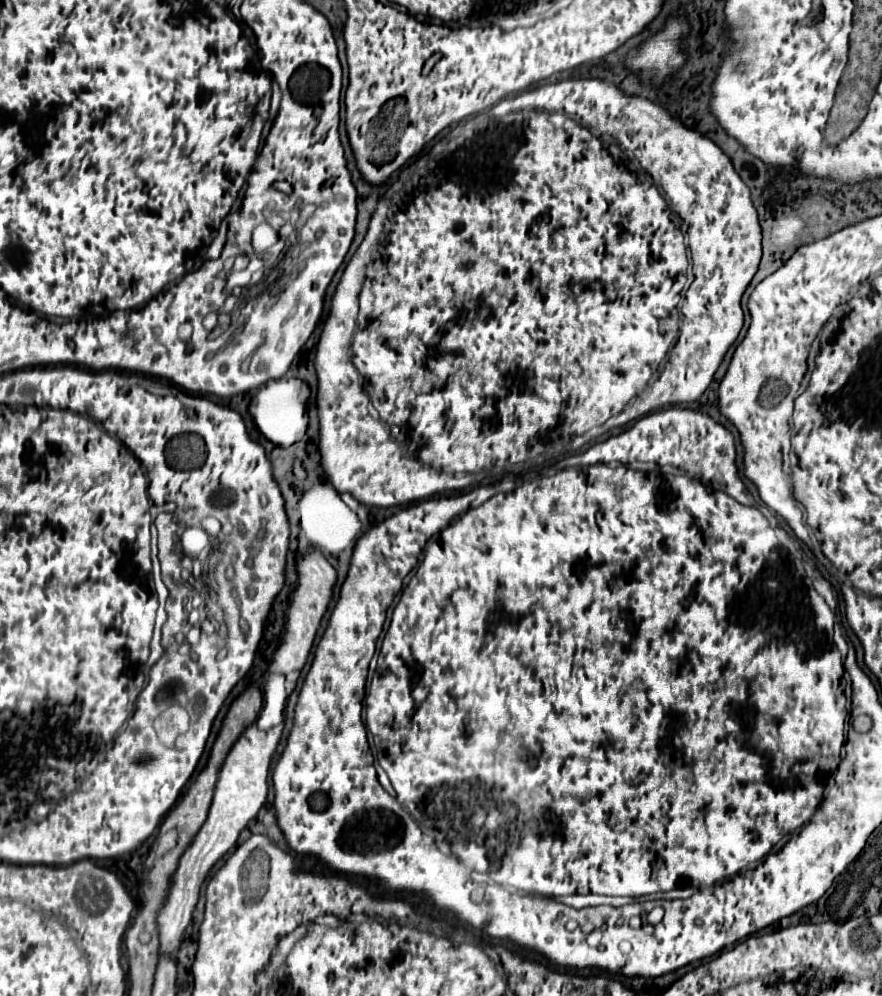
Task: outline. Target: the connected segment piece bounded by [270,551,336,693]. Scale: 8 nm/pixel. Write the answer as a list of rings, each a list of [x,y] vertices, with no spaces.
[[[308,551],[298,561],[298,587],[292,593],[292,601],[288,607],[288,621],[286,621],[286,633],[280,643],[280,647],[274,651],[274,659],[270,665],[270,673],[280,673],[286,677],[286,691],[292,693],[296,687],[296,681],[300,677],[302,667],[308,661],[318,625],[322,621],[322,615],[328,609],[328,603],[332,599],[332,587],[336,583],[336,571],[334,567],[322,557],[320,551]]]

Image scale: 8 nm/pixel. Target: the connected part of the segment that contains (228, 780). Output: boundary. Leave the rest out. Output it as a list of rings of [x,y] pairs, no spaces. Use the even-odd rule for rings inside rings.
[[[255,721],[232,745],[232,749],[222,765],[208,817],[206,817],[202,829],[196,833],[196,837],[190,841],[190,845],[182,853],[178,867],[170,877],[168,895],[164,897],[162,909],[158,911],[156,923],[158,923],[158,939],[160,939],[160,949],[158,949],[160,957],[174,957],[174,953],[178,951],[180,941],[184,937],[184,931],[192,921],[192,913],[198,903],[198,891],[200,891],[202,881],[206,879],[206,873],[226,851],[230,851],[230,847],[236,843],[240,831],[248,825],[248,821],[264,805],[266,795],[268,795],[270,761],[282,739],[282,731],[284,731],[283,723],[260,731],[256,727]]]

